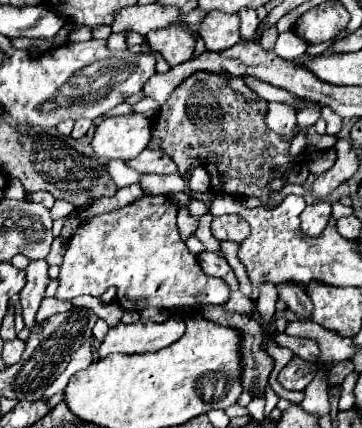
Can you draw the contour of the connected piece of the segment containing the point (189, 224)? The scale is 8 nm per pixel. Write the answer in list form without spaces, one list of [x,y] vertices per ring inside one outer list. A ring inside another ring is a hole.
[[[180,208],[180,210],[178,210],[178,230],[180,230],[182,242],[186,242],[186,240],[194,234],[196,226],[198,226],[198,220],[192,218],[186,208]]]

